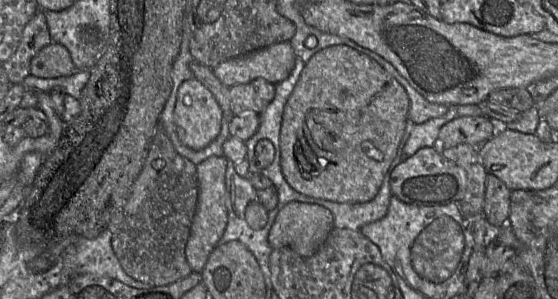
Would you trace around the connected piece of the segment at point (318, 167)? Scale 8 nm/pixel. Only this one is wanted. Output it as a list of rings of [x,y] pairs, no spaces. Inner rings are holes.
[[[346,45],[319,50],[305,63],[283,110],[280,166],[284,178],[294,190],[308,197],[338,203],[371,201],[397,155],[409,107],[405,89],[366,54]]]

